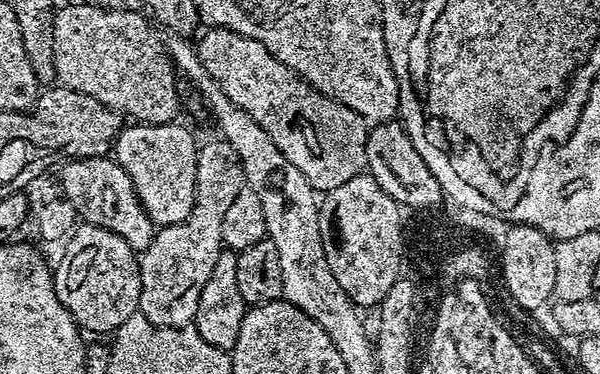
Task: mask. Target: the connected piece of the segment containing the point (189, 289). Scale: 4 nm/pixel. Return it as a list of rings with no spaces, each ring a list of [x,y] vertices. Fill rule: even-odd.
[[[216,140],[216,142],[207,142],[198,147],[199,155],[197,156],[197,170],[195,172],[195,199],[193,200],[193,208],[189,212],[189,216],[185,216],[185,220],[181,220],[177,224],[172,226],[160,226],[155,231],[153,240],[149,244],[149,248],[145,248],[138,255],[139,259],[139,274],[143,278],[144,287],[151,288],[155,286],[155,290],[159,294],[167,294],[163,298],[163,302],[167,306],[171,306],[168,310],[150,310],[146,311],[146,316],[154,324],[154,326],[185,326],[188,325],[194,319],[195,312],[197,310],[197,300],[201,296],[201,288],[205,288],[205,280],[209,280],[210,273],[213,272],[213,264],[217,262],[217,256],[219,251],[223,246],[223,241],[221,240],[221,216],[225,212],[225,208],[229,208],[229,204],[233,204],[234,197],[237,196],[239,190],[244,189],[245,183],[243,181],[243,169],[241,168],[241,160],[237,156],[237,152],[233,152],[233,148],[228,144],[228,142],[222,140]]]

